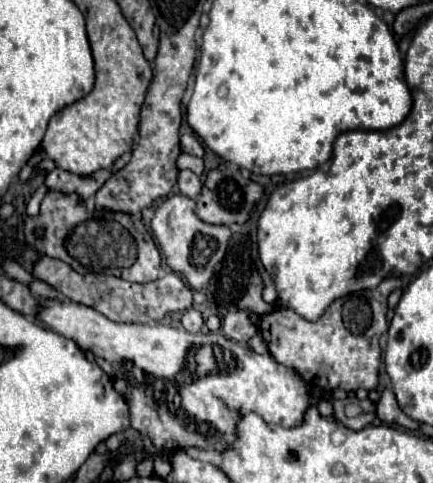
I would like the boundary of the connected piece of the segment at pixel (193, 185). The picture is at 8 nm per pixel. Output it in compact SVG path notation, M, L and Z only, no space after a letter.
M181 171L179 179L177 179L177 185L179 185L181 195L191 197L191 199L197 199L199 193L201 193L201 189L203 189L201 179L193 171Z

